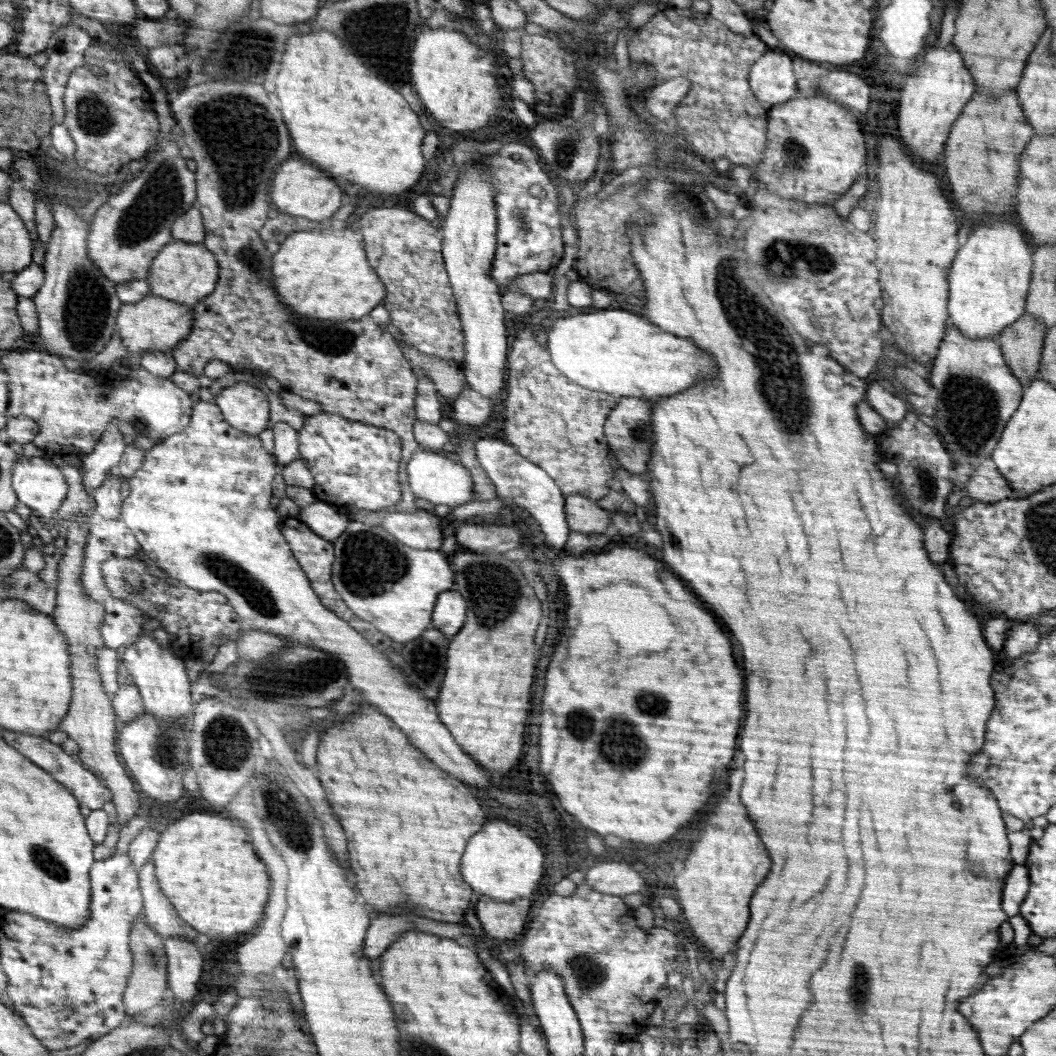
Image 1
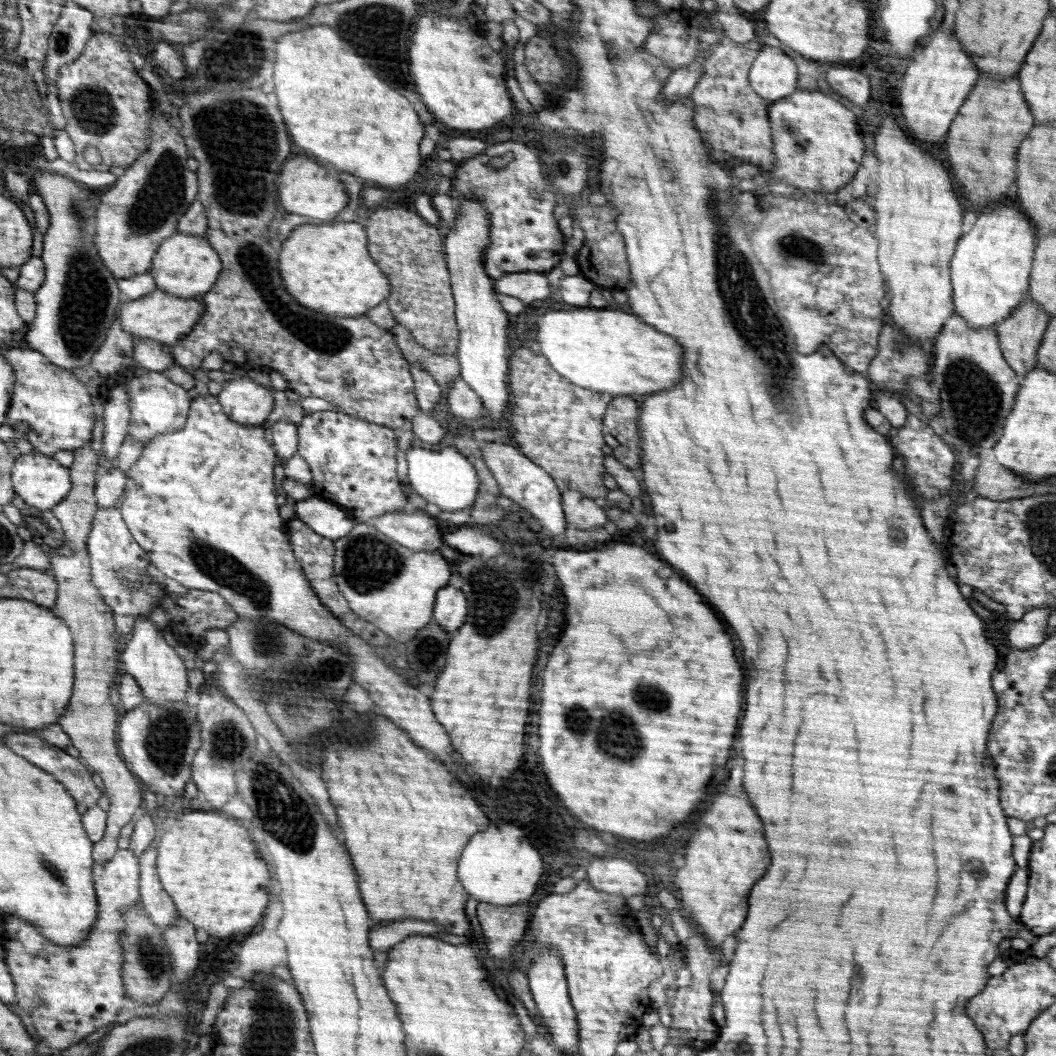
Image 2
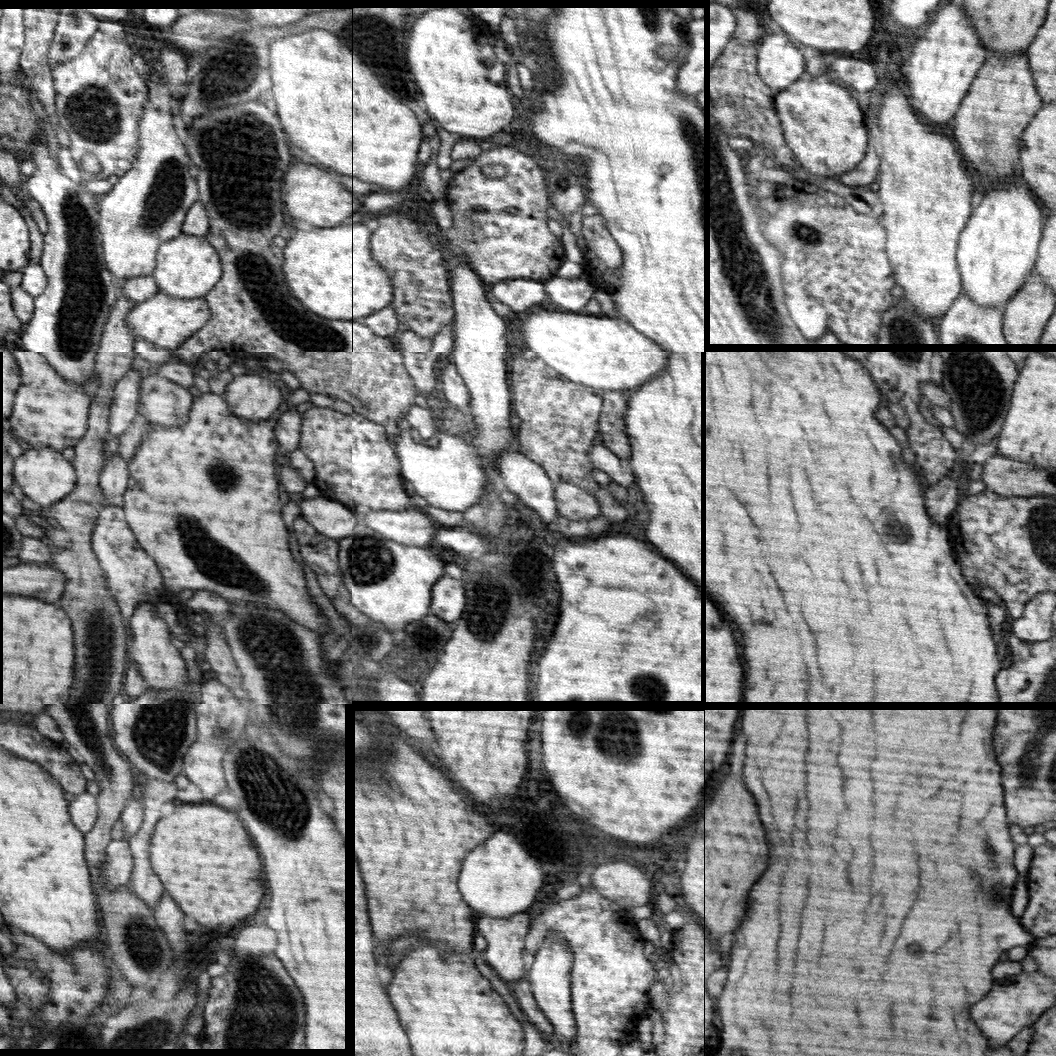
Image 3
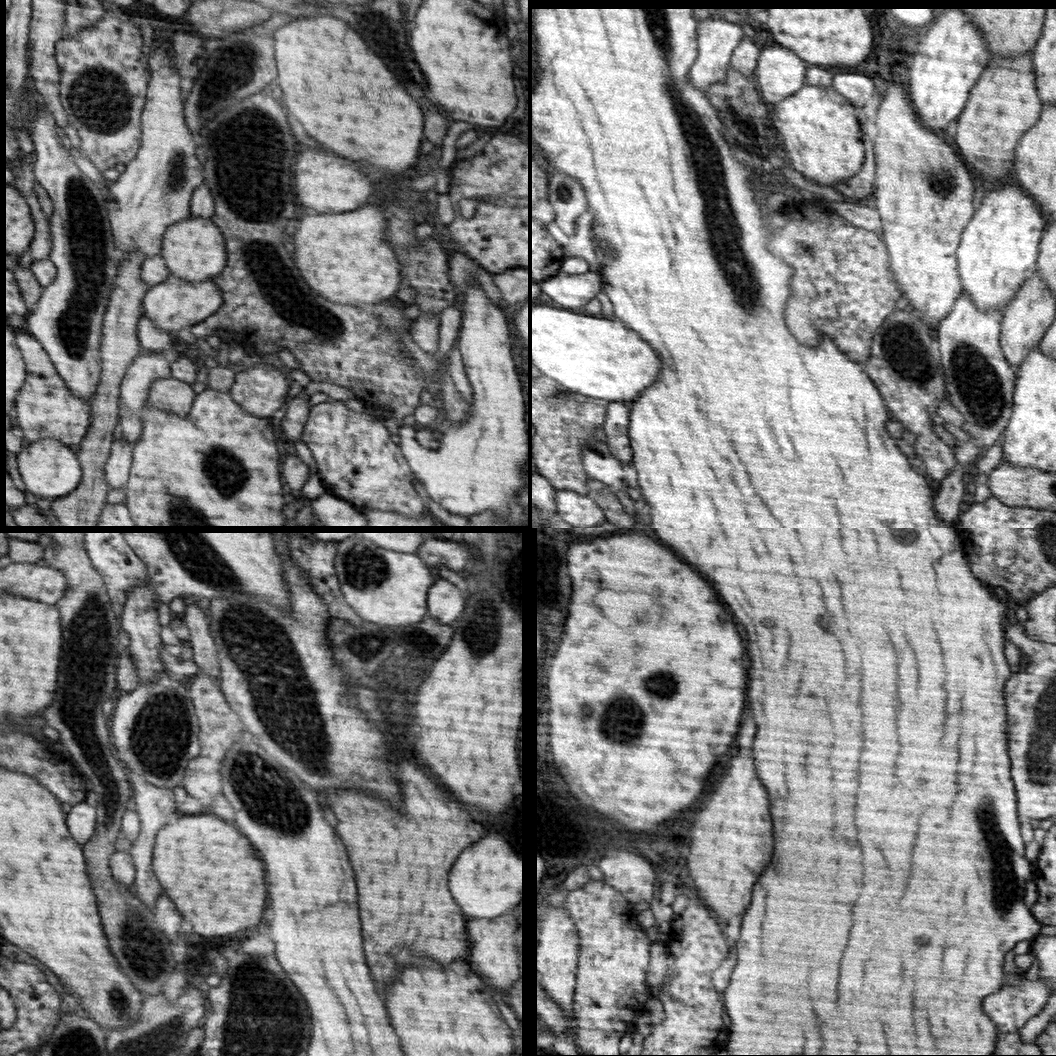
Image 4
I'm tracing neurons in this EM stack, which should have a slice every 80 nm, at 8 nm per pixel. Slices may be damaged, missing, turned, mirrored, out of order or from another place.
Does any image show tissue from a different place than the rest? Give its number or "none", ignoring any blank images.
none

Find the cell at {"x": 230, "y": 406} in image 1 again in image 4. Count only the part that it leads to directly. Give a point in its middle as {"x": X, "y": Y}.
{"x": 262, "y": 391}

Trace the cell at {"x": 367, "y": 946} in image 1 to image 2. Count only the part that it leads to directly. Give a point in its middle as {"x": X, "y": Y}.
{"x": 387, "y": 935}

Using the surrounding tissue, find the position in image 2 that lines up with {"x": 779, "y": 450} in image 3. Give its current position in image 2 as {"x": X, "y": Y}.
{"x": 778, "y": 453}

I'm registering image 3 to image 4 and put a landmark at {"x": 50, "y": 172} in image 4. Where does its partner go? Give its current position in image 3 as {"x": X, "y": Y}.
{"x": 44, "y": 182}

